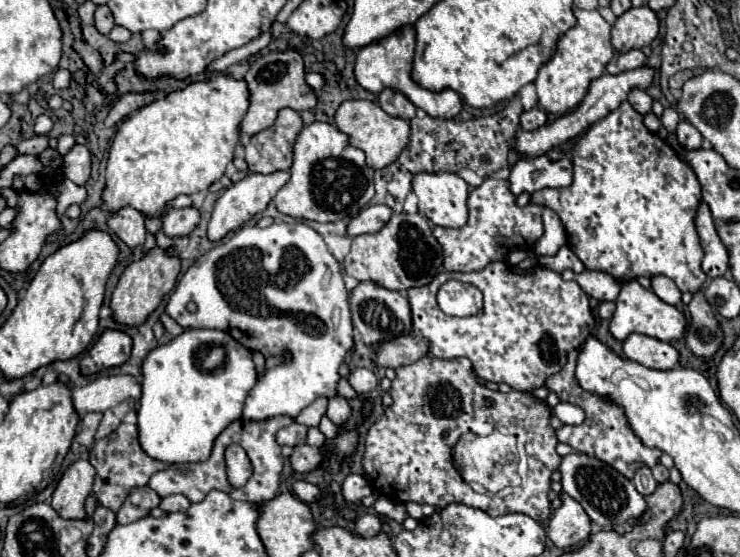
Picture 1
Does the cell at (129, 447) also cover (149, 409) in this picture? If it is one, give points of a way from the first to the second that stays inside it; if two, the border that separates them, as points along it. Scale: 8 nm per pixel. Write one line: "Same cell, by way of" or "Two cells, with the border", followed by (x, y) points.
Two cells, with the border (137, 424), (139, 443), (141, 444), (143, 451), (153, 459), (164, 461), (165, 463), (170, 464)

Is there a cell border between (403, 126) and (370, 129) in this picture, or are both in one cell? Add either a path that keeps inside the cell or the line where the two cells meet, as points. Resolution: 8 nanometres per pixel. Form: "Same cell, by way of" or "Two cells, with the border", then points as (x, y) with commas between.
Same cell, by way of (400, 125)

